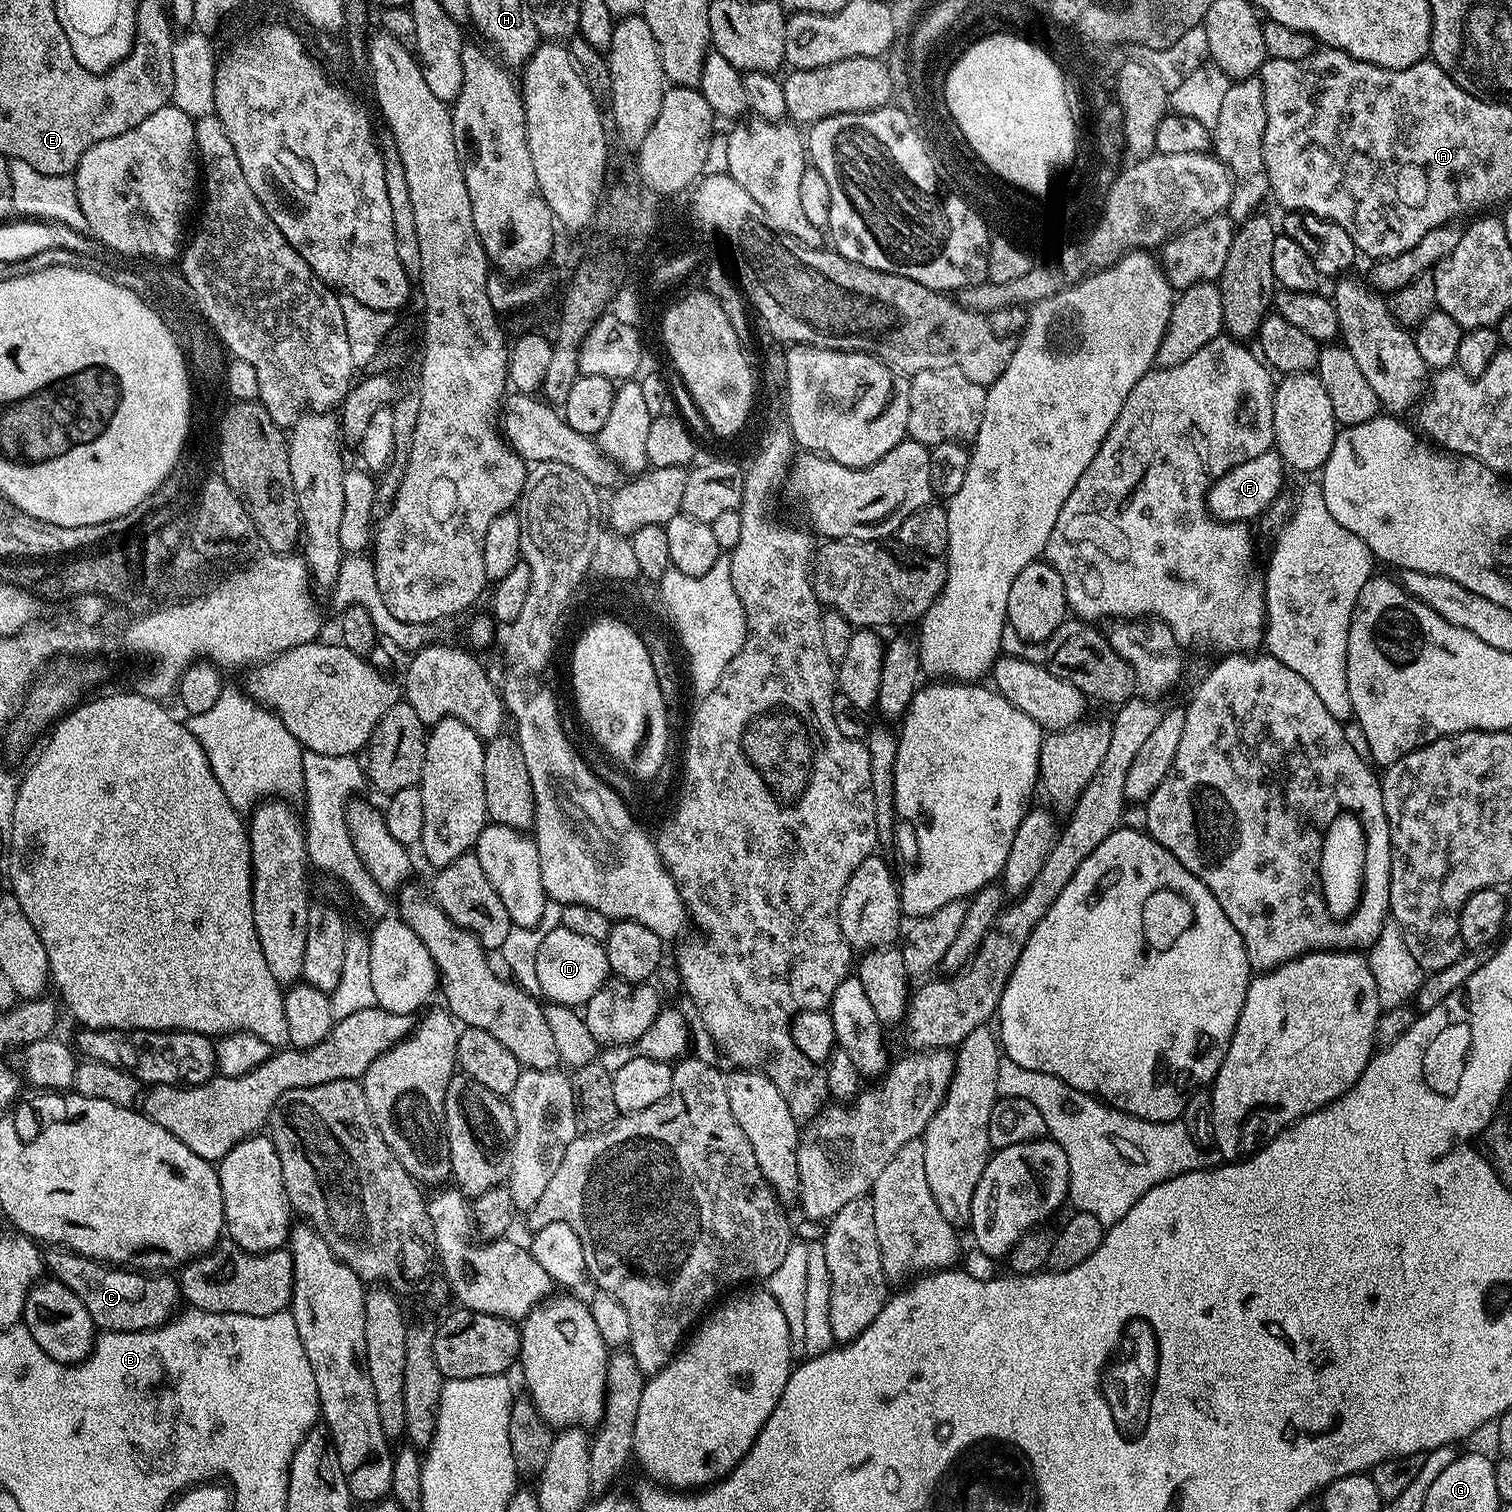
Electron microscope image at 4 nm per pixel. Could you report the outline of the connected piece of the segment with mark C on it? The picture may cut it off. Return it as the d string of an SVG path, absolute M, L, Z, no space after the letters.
M48 1250L43 1253L43 1258L47 1271L59 1284L67 1286L80 1299L82 1306L86 1306L90 1318L96 1323L97 1329L105 1332L141 1332L147 1328L160 1328L173 1319L181 1307L180 1285L173 1277L172 1280L168 1277L171 1275L147 1276L143 1271L129 1270L124 1266L116 1266L110 1270L109 1265L99 1260L91 1260L88 1256L79 1256L78 1253L67 1250Z

